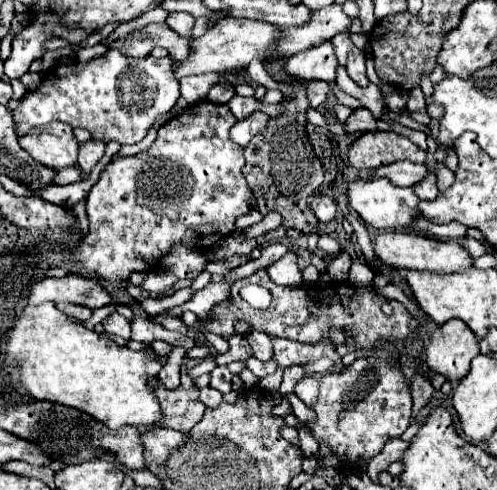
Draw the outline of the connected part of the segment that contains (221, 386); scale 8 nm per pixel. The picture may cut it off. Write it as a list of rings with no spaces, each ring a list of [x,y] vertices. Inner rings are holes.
[[[216,367],[210,373],[210,387],[226,393],[232,389],[232,373],[228,371],[228,367]]]

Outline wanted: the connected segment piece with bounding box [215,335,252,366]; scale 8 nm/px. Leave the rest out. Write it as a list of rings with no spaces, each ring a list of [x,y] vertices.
[[[232,335],[228,339],[230,343],[230,349],[226,353],[219,353],[215,356],[216,364],[219,365],[228,365],[234,361],[240,361],[240,359],[246,359],[252,355],[252,349],[248,345],[248,339],[242,337],[242,335]]]

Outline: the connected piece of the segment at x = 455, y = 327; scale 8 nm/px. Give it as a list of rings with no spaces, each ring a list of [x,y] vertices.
[[[460,319],[438,325],[426,347],[426,365],[448,381],[460,381],[470,371],[470,361],[480,353],[478,339]]]

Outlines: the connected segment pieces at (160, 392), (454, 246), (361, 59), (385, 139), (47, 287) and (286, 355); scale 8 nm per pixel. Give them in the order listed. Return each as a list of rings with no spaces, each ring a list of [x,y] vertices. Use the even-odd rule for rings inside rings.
[[[182,367],[182,385],[174,391],[168,391],[158,377],[152,377],[150,383],[154,387],[154,397],[162,407],[160,427],[170,427],[186,433],[202,419],[206,407],[198,401],[198,389],[186,375],[186,367]]]
[[[386,231],[374,239],[376,257],[390,265],[390,267],[404,267],[404,269],[420,269],[420,271],[438,271],[438,273],[454,273],[462,271],[472,265],[472,257],[464,251],[462,245],[454,241],[436,241],[434,237],[406,233],[406,231]]]
[[[354,47],[350,53],[348,53],[348,63],[346,63],[346,71],[348,75],[358,83],[358,85],[366,85],[368,83],[368,77],[366,77],[366,55],[362,49]]]
[[[396,131],[362,133],[348,149],[348,161],[360,171],[370,171],[400,159],[424,163],[426,151]]]
[[[66,275],[62,279],[46,277],[38,283],[32,283],[28,303],[40,305],[40,303],[78,303],[86,305],[90,309],[104,307],[112,303],[112,297],[102,289],[100,283],[80,277],[80,275]]]
[[[270,337],[272,345],[274,345],[274,353],[272,353],[272,361],[276,361],[276,365],[280,369],[288,369],[292,365],[304,365],[304,363],[312,363],[320,357],[330,357],[334,361],[334,367],[340,367],[340,355],[336,353],[336,347],[328,341],[322,343],[296,343],[296,341],[286,341],[280,337]]]

